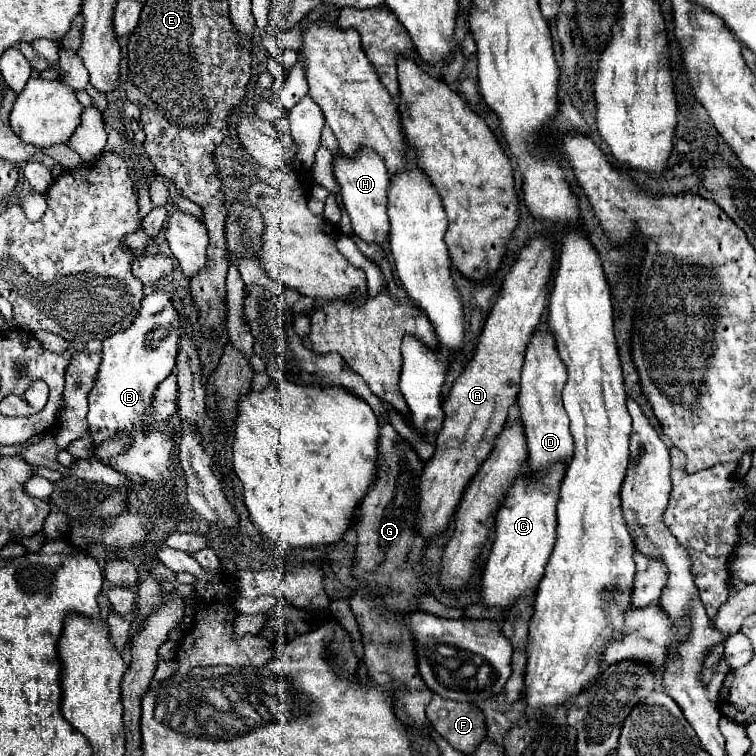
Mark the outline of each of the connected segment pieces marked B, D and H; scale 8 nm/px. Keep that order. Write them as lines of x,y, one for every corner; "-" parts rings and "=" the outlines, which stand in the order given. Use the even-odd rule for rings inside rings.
154,290
142,298
138,316
124,332
108,336
102,342
102,364
94,388
88,394
88,424
94,446
110,440
118,430
130,432
130,444
124,452
110,456
106,464
120,474
136,476
156,486
174,484
178,470
174,466
174,432
168,422
158,422
152,412
158,384
176,366
176,340
182,334
180,318
170,294
=
548,326
536,328
528,350
526,350
526,362
522,368
522,382
520,382
520,394
518,394
518,408
520,416
526,428
530,458
528,466
532,474
546,472
552,466
568,466
574,458
574,436
570,432
568,414
560,402
560,390
564,386
564,364
560,358
556,358
556,346
552,346
552,336
548,334
-
528,410
534,410
528,416
=
360,150
356,158
342,158
334,164
334,176
342,188
342,202
352,220
354,234
366,242
386,244
390,240
390,220
386,212
390,176
384,160
372,150

